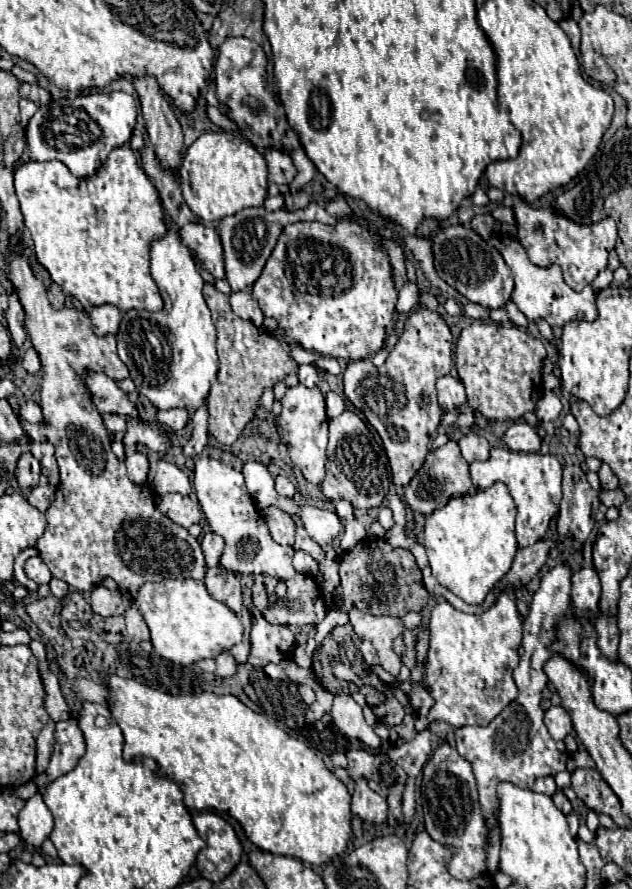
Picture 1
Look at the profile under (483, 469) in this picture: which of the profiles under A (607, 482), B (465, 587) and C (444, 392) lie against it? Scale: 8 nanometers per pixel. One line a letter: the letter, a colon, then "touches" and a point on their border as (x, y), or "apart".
A: apart
B: touches (513, 502)
C: apart

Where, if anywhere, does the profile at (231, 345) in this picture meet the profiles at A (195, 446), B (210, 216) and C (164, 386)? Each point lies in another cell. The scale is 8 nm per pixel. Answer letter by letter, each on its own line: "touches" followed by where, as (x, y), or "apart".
A: touches (207, 421)
B: apart
C: touches (215, 341)

